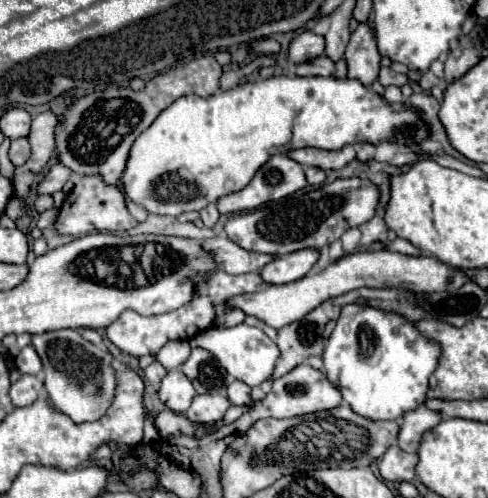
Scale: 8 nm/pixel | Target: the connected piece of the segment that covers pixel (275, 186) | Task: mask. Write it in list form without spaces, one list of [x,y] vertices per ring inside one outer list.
[[[285,153],[281,155],[273,155],[257,173],[255,177],[251,179],[251,183],[237,191],[237,193],[231,193],[231,195],[225,195],[217,201],[217,209],[219,213],[227,215],[227,213],[241,213],[241,211],[251,211],[251,209],[257,209],[269,201],[279,201],[287,195],[293,195],[295,191],[303,189],[307,185],[305,181],[305,173],[303,173],[303,167],[297,163],[297,161],[291,161],[291,157],[287,157]]]

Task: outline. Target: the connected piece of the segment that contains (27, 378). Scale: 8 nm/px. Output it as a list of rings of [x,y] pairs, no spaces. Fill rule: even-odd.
[[[21,375],[17,383],[11,385],[11,403],[13,407],[27,407],[33,405],[39,399],[39,393],[43,391],[43,381],[35,375]]]

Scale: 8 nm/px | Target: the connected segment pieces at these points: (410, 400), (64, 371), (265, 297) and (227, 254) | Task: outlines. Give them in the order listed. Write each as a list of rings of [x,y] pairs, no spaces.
[[[359,305],[343,307],[337,325],[323,351],[327,379],[331,381],[331,385],[335,385],[341,391],[343,401],[347,401],[357,415],[367,419],[399,419],[405,411],[417,409],[425,401],[429,375],[437,367],[437,357],[439,357],[439,345],[419,335],[409,321],[405,321],[399,315],[381,313],[379,309],[359,307]]]
[[[77,329],[31,335],[31,343],[43,361],[45,395],[47,401],[51,401],[51,407],[71,417],[71,421],[77,425],[99,421],[99,417],[107,413],[111,401],[115,399],[117,375],[113,369],[113,355],[83,339]]]
[[[387,249],[373,251],[373,253],[351,253],[321,271],[307,273],[305,277],[301,277],[293,283],[271,285],[257,293],[245,293],[239,297],[231,297],[231,301],[227,301],[227,307],[241,309],[245,315],[253,315],[259,321],[267,323],[269,327],[281,329],[281,327],[301,319],[311,309],[319,307],[323,301],[327,301],[331,297],[339,297],[353,289],[391,287],[391,289],[409,289],[409,291],[443,291],[443,289],[447,289],[447,283],[451,281],[453,275],[455,275],[455,269],[441,263],[435,257],[425,257],[425,255],[411,257],[411,255],[401,255],[401,253],[393,253]]]
[[[213,237],[201,243],[205,251],[211,251],[215,255],[215,261],[219,267],[231,275],[243,275],[243,273],[257,273],[261,271],[271,259],[277,255],[263,255],[255,251],[247,251],[239,245],[235,245],[227,237]]]

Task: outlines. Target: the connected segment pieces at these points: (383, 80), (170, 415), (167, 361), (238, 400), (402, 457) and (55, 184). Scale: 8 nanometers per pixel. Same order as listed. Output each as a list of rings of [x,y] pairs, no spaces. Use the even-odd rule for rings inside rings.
[[[381,67],[381,71],[379,71],[379,83],[381,83],[383,87],[389,87],[389,85],[401,87],[401,85],[407,83],[407,75],[395,73],[395,71],[389,69],[389,67]]]
[[[167,409],[155,417],[155,427],[163,437],[175,435],[175,433],[183,433],[183,435],[201,435],[203,433],[191,421],[177,417],[173,411],[167,411]]]
[[[177,339],[163,345],[163,349],[155,353],[155,361],[159,361],[165,369],[173,369],[173,367],[179,367],[189,357],[189,353],[191,353],[189,343],[183,339]]]
[[[231,381],[231,385],[227,387],[227,397],[233,405],[249,405],[251,403],[251,387],[241,383],[241,381]]]
[[[397,445],[389,447],[379,461],[379,473],[385,481],[413,481],[415,479],[415,465],[417,453],[405,453]]]
[[[55,163],[47,171],[47,175],[37,183],[37,193],[39,195],[51,195],[55,191],[61,191],[61,187],[65,185],[65,181],[69,177],[71,177],[71,171],[67,167],[63,167],[61,163]]]

